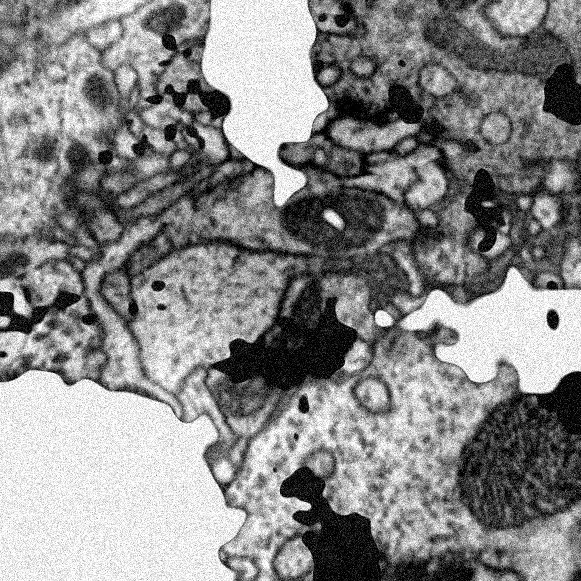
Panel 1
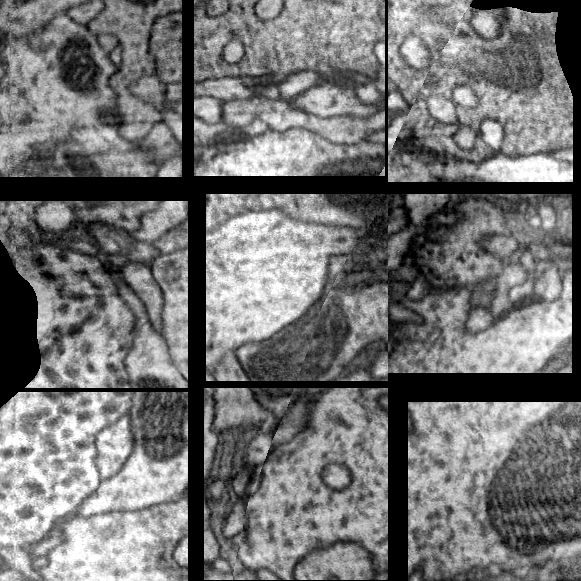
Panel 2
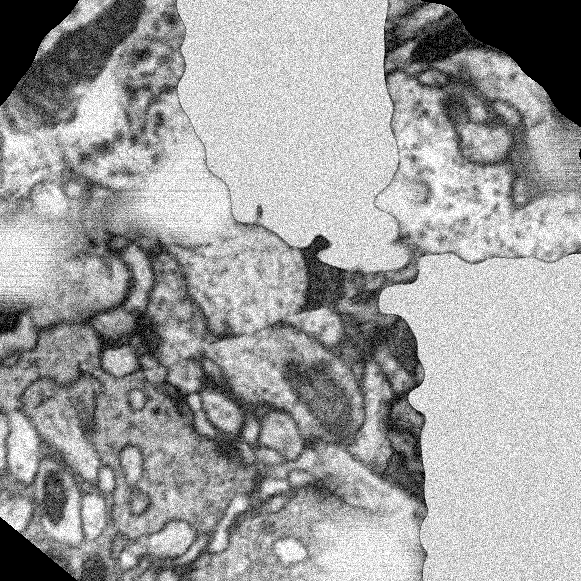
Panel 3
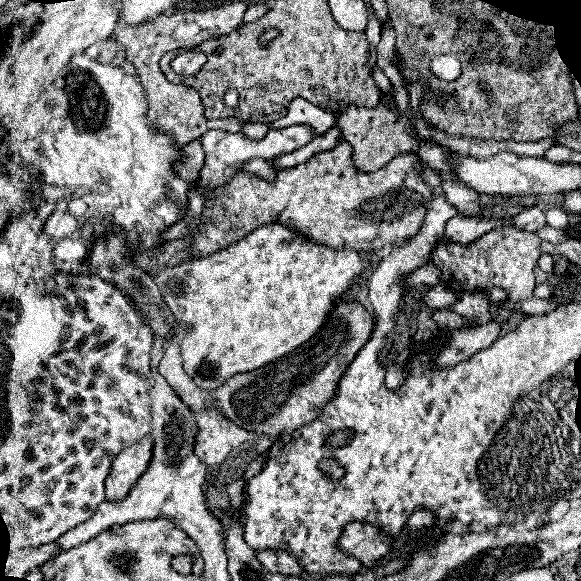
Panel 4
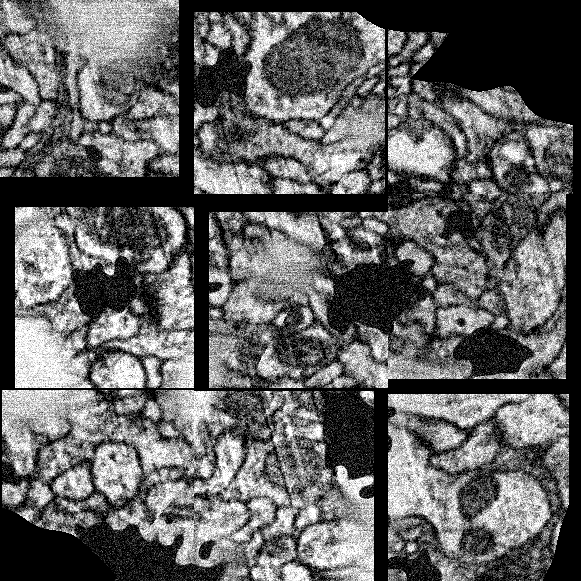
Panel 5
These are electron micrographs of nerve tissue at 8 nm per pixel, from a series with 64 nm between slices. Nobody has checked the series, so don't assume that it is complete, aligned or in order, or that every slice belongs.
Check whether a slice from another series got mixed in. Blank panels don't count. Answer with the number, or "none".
5

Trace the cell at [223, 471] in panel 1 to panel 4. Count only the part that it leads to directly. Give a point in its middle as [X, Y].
[252, 469]

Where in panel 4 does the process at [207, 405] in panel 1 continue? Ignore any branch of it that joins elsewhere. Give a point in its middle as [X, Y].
[216, 437]

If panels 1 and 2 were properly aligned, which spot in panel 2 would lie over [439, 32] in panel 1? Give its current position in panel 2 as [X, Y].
[421, 8]

